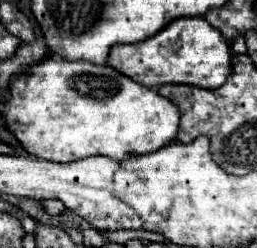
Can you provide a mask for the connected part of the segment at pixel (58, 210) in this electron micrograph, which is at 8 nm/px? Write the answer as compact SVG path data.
M44 199L44 201L38 201L40 207L48 213L48 215L64 215L68 209L64 207L64 203L60 199Z

